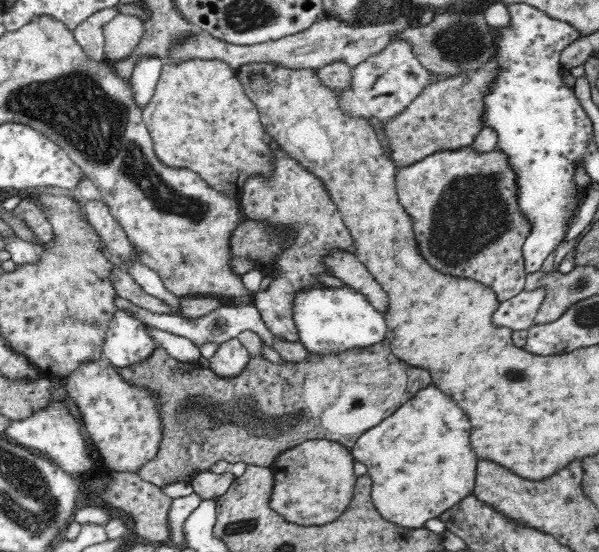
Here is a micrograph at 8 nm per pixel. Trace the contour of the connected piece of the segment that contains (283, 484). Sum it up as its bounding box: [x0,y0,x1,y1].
[271,440,358,526]

